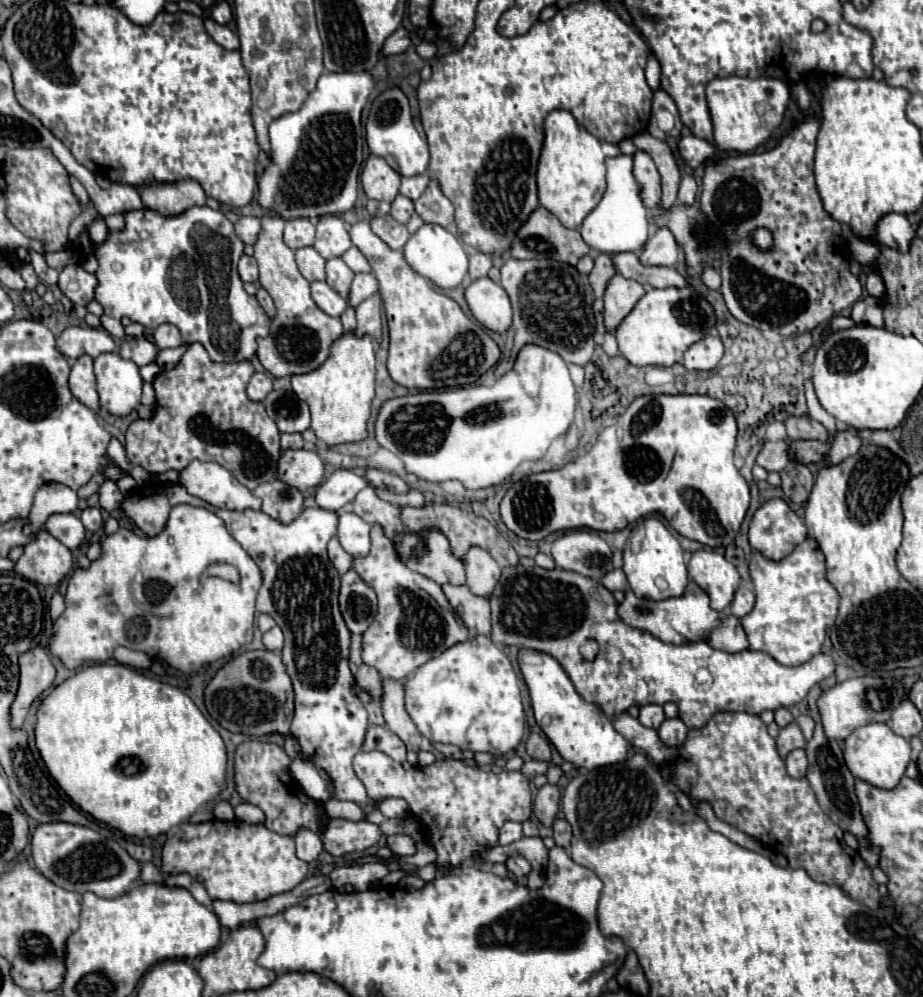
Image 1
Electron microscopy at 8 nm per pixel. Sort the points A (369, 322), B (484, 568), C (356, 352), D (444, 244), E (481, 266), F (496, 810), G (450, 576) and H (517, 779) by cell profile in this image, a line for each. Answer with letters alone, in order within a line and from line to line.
A
B
C
D
E
F H
G

